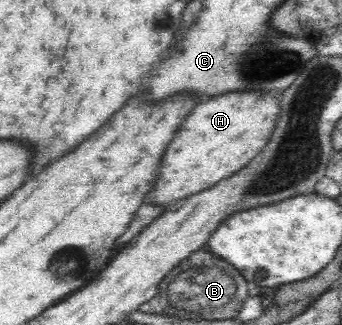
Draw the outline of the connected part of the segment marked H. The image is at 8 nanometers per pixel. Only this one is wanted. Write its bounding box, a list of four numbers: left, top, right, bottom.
[150,93,280,205]

